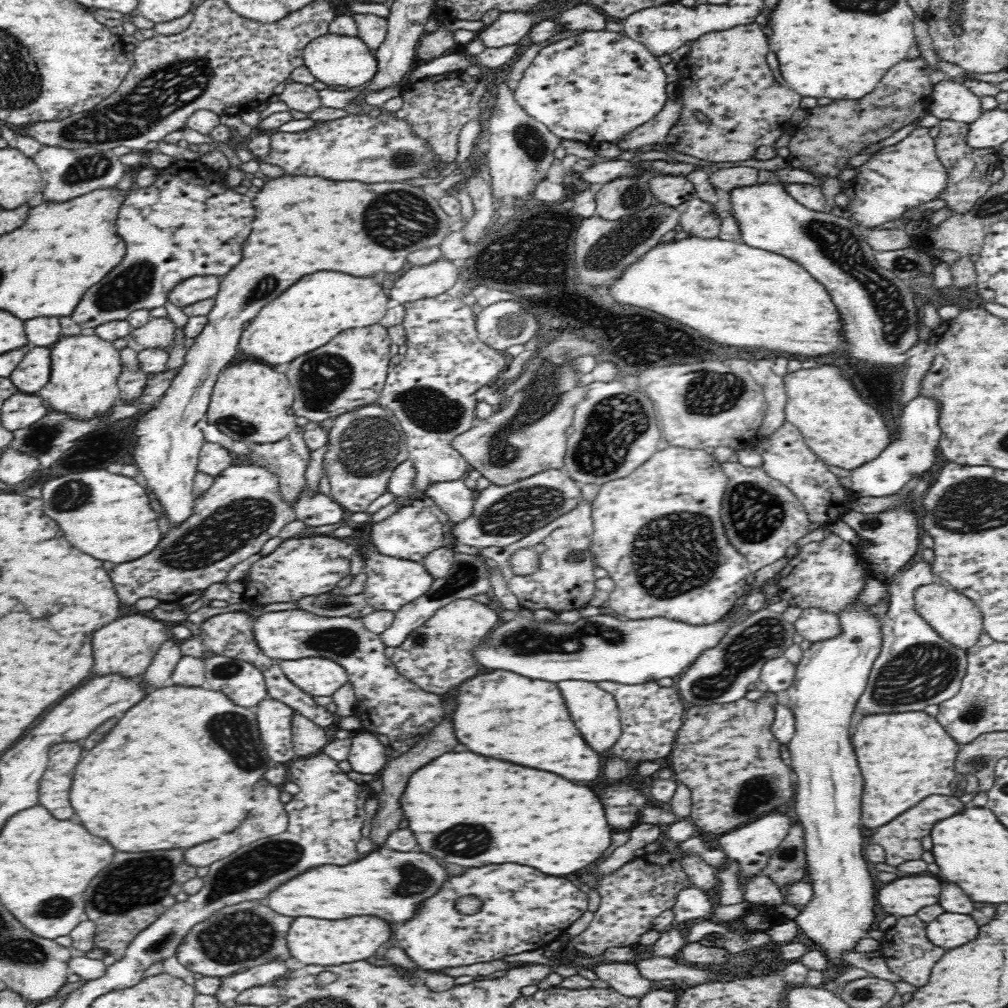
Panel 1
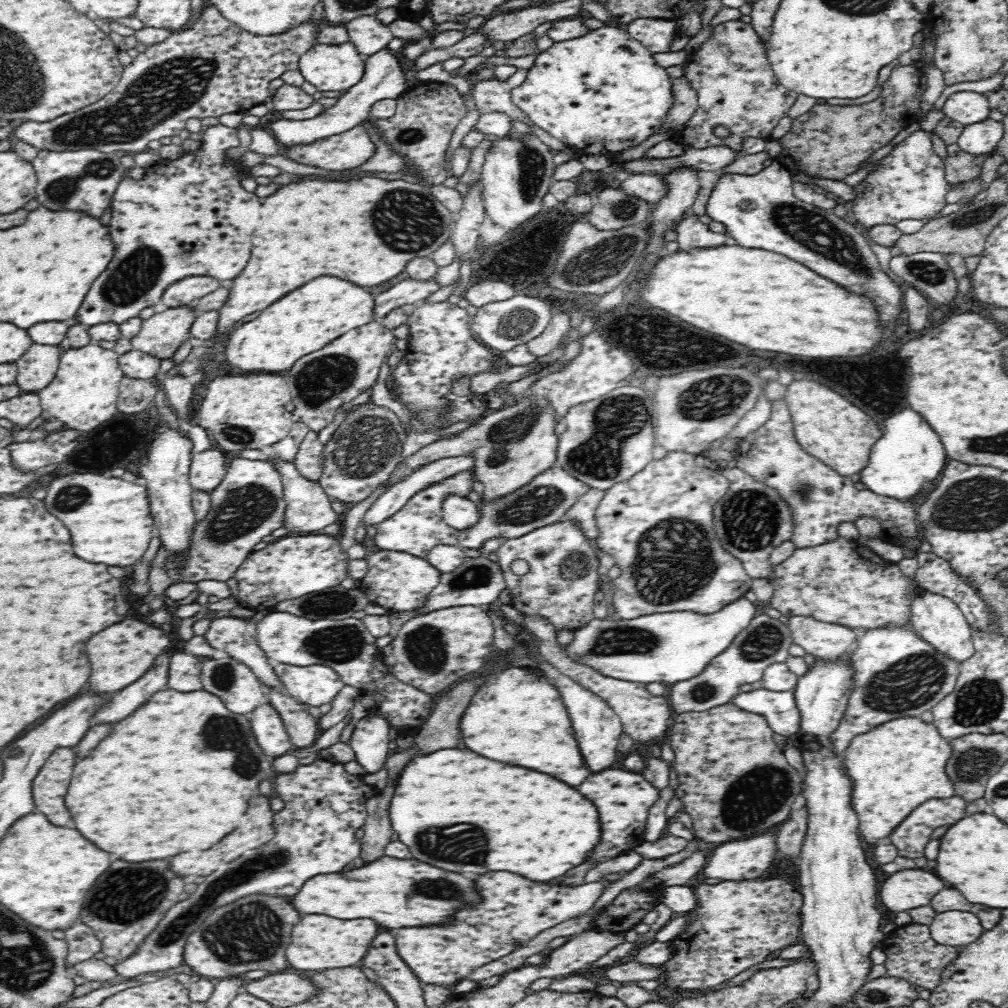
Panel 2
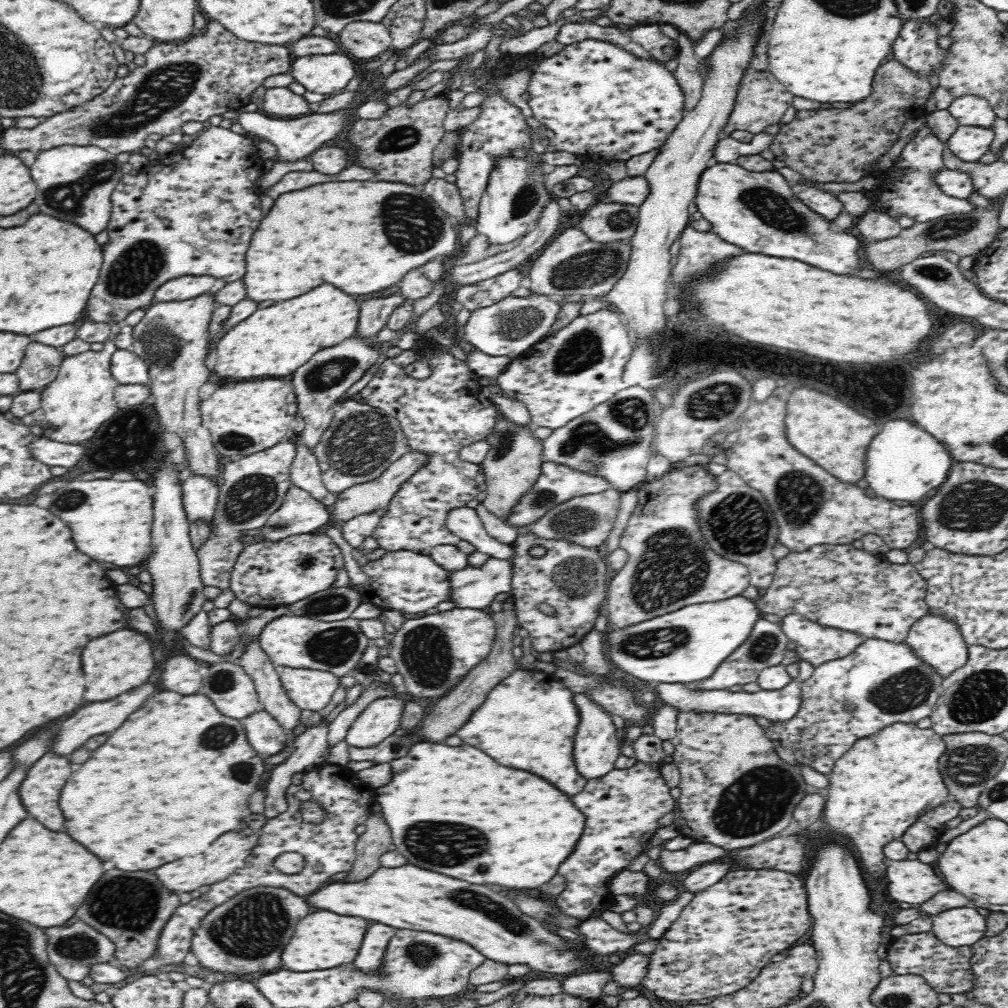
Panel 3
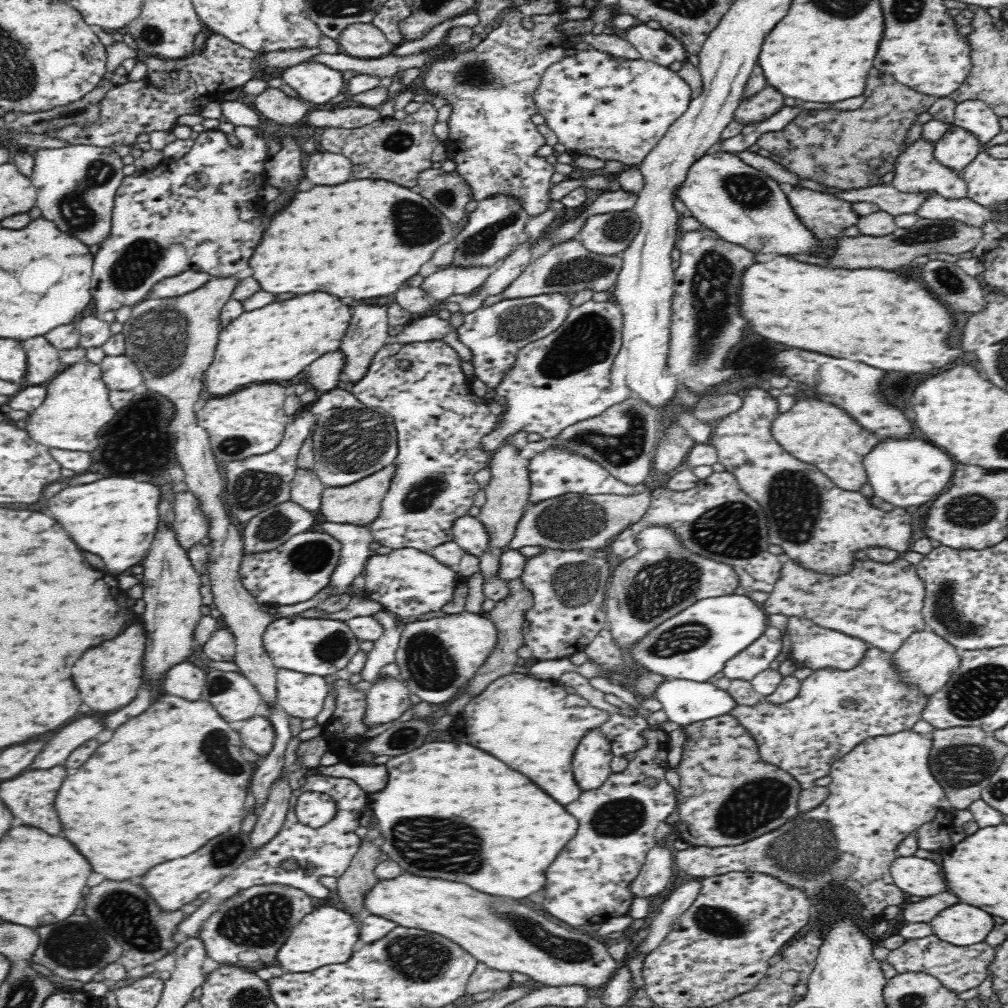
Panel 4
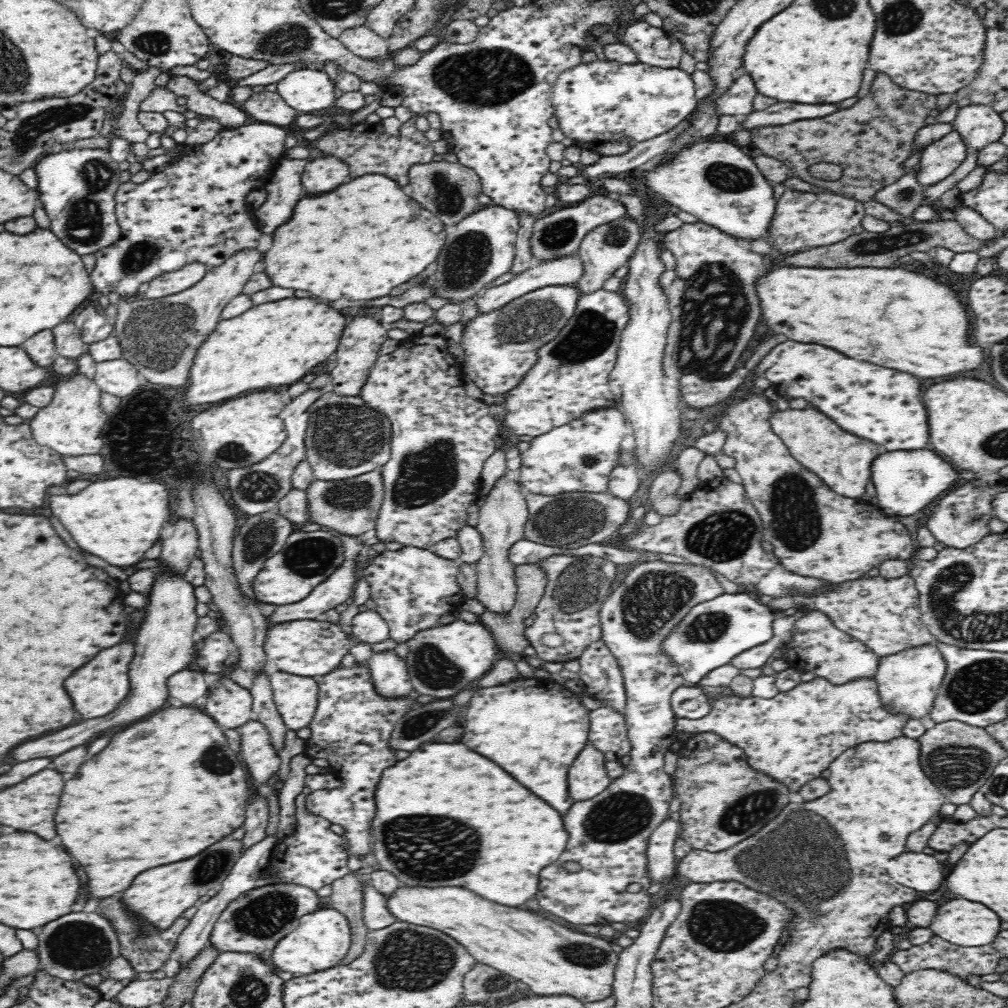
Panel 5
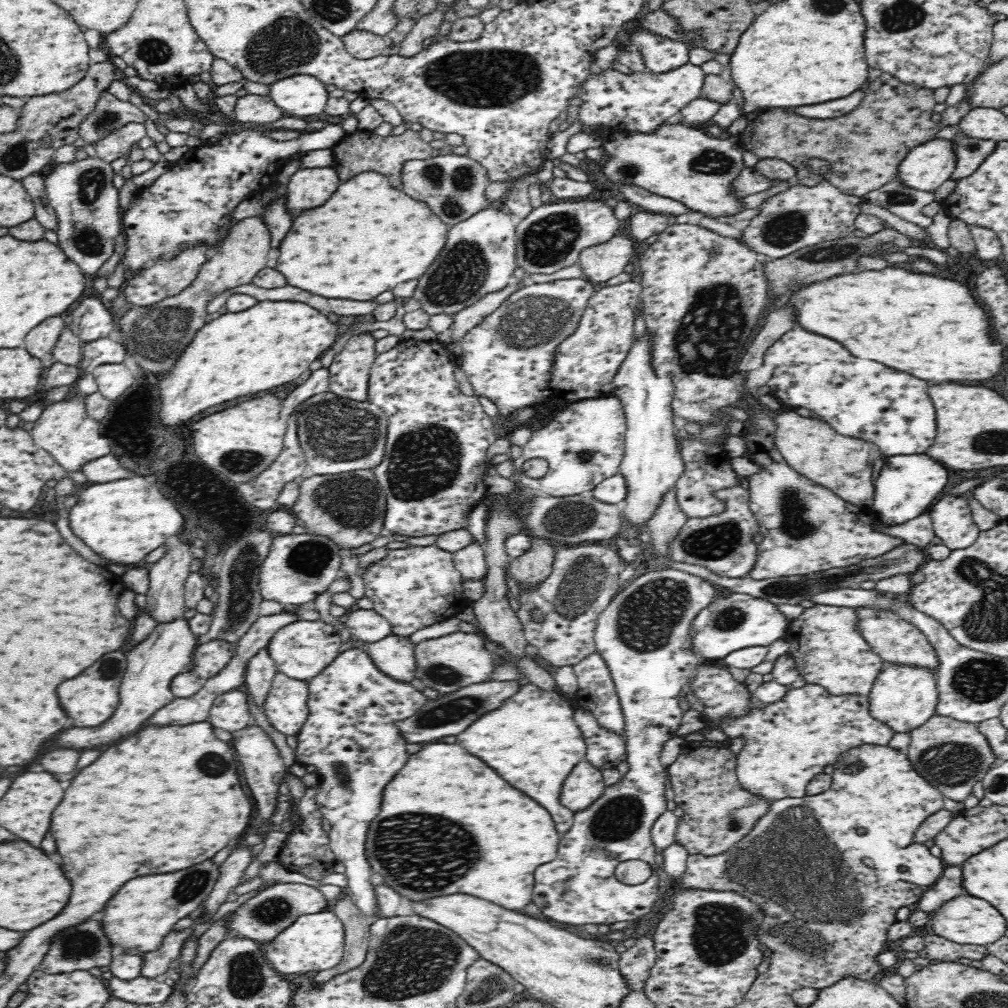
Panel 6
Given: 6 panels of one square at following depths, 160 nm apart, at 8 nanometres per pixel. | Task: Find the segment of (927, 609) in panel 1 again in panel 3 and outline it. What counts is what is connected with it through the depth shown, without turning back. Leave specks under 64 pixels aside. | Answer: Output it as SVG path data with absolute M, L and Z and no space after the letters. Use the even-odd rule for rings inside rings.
M929 610L911 626L910 632L906 636L905 642L913 649L921 660L927 662L937 670L938 674L948 676L954 670L964 666L968 662L968 644L962 636L960 627L951 616L945 616L939 612Z

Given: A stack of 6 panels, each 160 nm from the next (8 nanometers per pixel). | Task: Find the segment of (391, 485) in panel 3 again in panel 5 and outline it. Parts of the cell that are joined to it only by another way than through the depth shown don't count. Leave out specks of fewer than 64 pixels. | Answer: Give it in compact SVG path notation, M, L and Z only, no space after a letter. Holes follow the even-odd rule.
M381 469L343 481L312 481L307 488L310 522L322 524L326 530L350 536L374 532L385 490Z

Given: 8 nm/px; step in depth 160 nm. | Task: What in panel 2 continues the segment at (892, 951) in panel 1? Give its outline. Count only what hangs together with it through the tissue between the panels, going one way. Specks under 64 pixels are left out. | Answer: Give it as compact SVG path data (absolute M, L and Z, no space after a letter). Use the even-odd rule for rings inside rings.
M915 923L896 927L893 931L886 933L879 946L887 956L884 964L885 976L901 978L929 990L938 986L941 970L944 970L946 964L950 964L958 954L957 947L938 944L931 937L928 927Z

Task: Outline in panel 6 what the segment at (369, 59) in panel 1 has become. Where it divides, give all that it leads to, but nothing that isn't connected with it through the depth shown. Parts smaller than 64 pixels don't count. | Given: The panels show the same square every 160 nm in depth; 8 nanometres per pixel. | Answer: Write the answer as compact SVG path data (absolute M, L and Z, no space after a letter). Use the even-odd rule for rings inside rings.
M294 74L270 85L272 101L288 117L314 116L326 108L330 98L326 84L309 74Z

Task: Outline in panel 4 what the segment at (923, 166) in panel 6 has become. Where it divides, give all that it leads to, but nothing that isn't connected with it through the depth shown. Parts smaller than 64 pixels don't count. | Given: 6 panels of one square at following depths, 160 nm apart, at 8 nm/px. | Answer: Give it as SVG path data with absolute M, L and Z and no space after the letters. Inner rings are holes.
M952 125L935 144L934 158L958 172L966 168L982 150L980 139L968 129Z

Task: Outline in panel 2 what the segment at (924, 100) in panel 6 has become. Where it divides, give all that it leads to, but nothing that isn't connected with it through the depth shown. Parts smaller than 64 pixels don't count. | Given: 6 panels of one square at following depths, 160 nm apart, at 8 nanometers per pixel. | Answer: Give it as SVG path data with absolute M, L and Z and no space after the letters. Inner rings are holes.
M923 64L896 66L886 80L886 96L880 96L860 106L830 106L816 104L806 114L793 120L789 133L779 138L782 152L776 160L792 173L815 174L820 178L843 180L848 174L858 172L858 166L868 160L878 148L886 146L902 128L917 122L921 114L922 94L926 92L926 73Z

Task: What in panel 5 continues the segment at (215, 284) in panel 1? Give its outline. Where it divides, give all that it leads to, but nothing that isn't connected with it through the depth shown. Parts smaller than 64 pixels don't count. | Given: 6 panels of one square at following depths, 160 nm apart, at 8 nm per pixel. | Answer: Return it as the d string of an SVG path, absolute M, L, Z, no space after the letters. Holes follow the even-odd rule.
M200 262L188 263L174 272L164 273L148 282L148 290L144 292L146 299L157 299L178 294L194 286L209 271L206 265Z

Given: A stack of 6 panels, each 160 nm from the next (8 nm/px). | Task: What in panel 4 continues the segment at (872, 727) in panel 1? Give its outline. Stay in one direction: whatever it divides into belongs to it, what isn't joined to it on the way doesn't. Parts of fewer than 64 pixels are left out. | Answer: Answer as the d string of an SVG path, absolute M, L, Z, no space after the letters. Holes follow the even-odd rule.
M913 729L867 738L831 766L831 783L827 786L830 795L818 808L806 814L799 813L788 824L780 826L780 829L735 846L690 845L685 850L674 851L674 862L686 874L702 879L726 874L728 871L771 874L790 886L805 890L810 899L816 900L828 898L832 890L844 888L854 894L854 898L862 904L860 921L864 925L878 923L883 919L885 908L900 907L907 900L906 894L896 886L889 871L898 858L898 844L920 824L930 822L944 808L946 802L942 786L936 782L928 766L932 742L931 735L923 735Z

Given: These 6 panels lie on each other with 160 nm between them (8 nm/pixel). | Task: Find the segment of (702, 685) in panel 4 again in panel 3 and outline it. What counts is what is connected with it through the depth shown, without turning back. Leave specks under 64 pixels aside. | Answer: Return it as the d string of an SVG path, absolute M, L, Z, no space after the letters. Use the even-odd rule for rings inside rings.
M796 682L786 685L780 690L760 690L758 692L733 692L730 690L696 691L688 689L682 683L657 683L656 692L666 704L678 710L693 710L694 712L722 712L724 714L744 714L753 717L767 718L772 723L791 721L800 710L802 693Z

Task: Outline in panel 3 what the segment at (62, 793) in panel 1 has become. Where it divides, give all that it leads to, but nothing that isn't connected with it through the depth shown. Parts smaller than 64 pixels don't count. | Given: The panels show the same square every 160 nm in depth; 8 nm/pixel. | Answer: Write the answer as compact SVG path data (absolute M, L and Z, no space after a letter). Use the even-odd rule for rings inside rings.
M48 752L46 756L42 756L38 762L35 762L32 768L28 769L28 776L20 786L19 794L22 797L22 805L36 820L40 820L44 826L48 826L50 830L56 830L56 832L64 830L64 814L60 810L58 800L60 800L60 792L62 792L64 784L70 778L70 772L72 772L70 762L64 756Z

